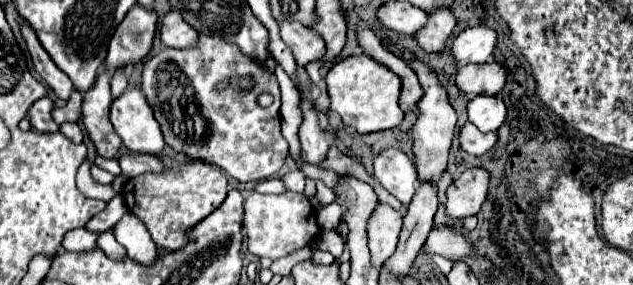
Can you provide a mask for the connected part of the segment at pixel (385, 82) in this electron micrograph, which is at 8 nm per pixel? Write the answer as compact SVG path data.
M367 53L351 55L337 61L329 69L325 81L331 99L331 111L337 111L343 123L355 127L359 133L391 129L403 121L403 111L399 109L401 79L385 65L373 61L373 57L369 57Z

